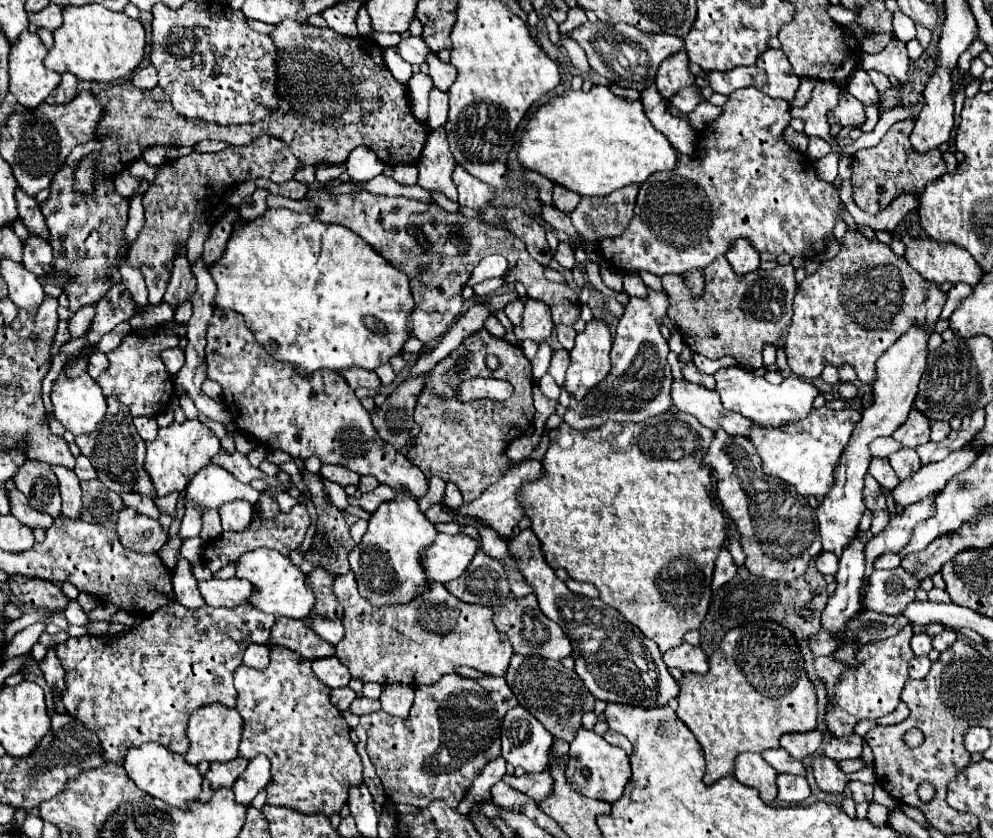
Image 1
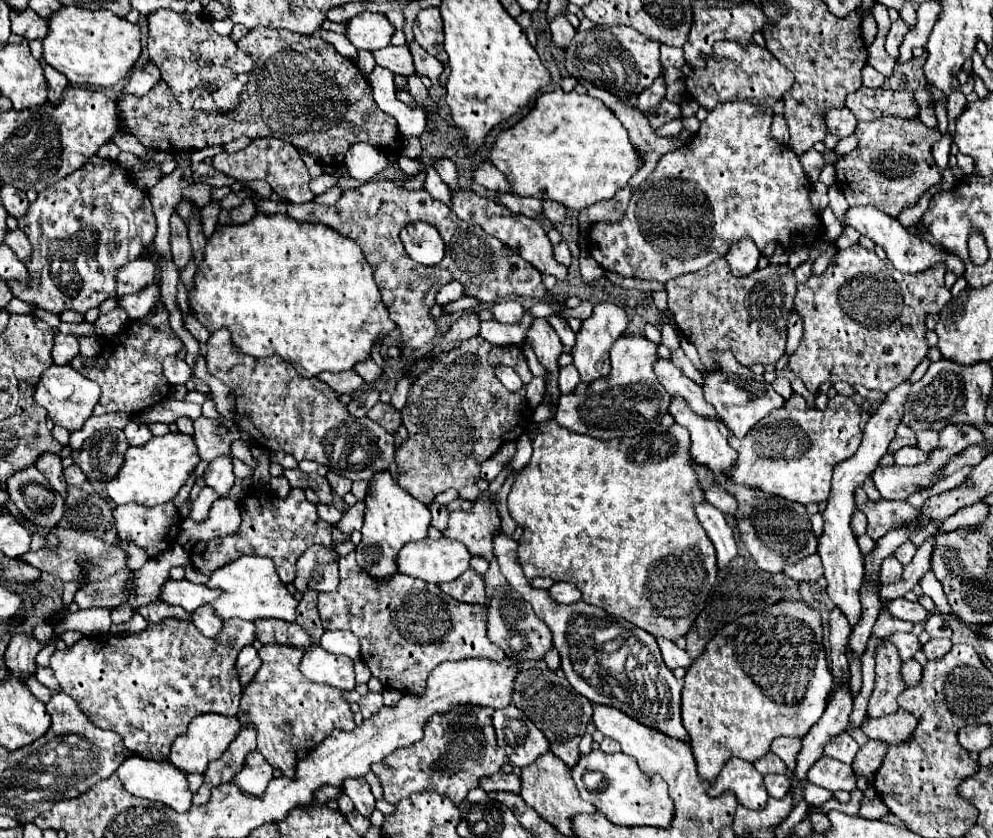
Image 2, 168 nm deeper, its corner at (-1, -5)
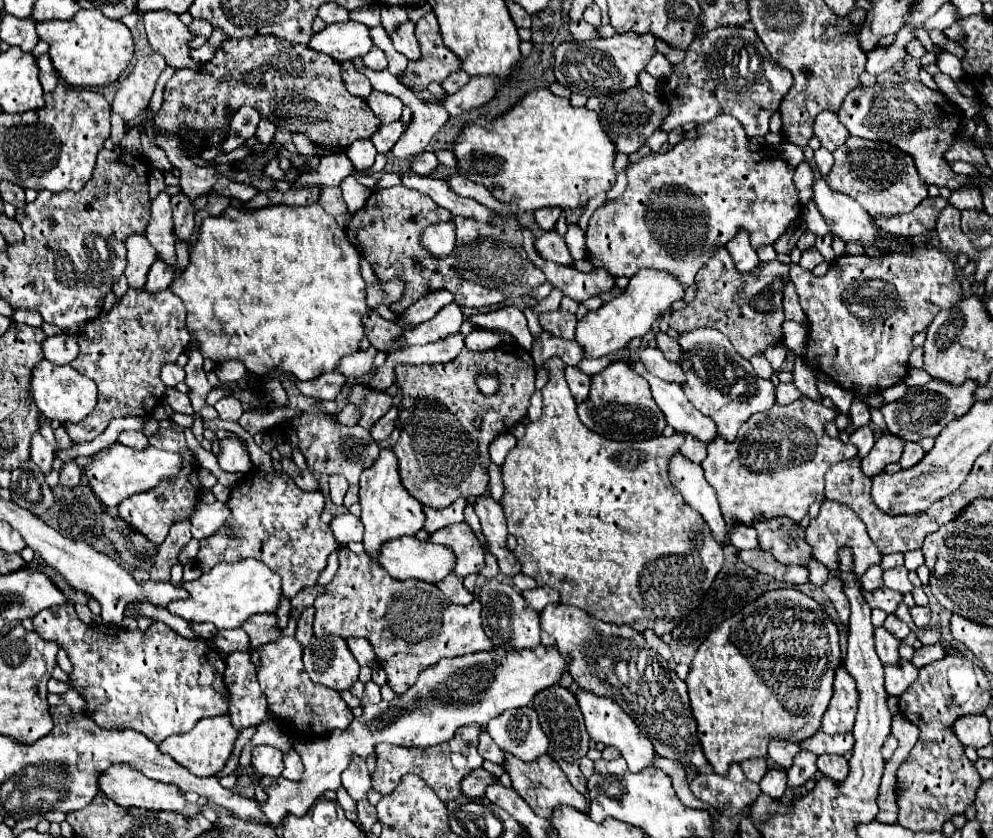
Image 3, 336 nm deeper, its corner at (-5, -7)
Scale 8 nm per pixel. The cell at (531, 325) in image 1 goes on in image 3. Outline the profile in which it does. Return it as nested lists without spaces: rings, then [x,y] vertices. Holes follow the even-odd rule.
[[[552,358],[544,366],[550,370],[550,382],[542,390],[542,394],[544,394],[542,416],[536,422],[526,424],[526,434],[522,438],[518,438],[516,446],[508,452],[506,460],[500,466],[502,468],[502,482],[504,482],[504,496],[502,496],[500,502],[504,506],[508,532],[514,534],[514,538],[518,542],[516,548],[514,548],[514,556],[522,566],[522,574],[532,576],[538,582],[538,586],[546,584],[546,586],[558,590],[562,604],[576,606],[584,612],[588,612],[590,616],[602,620],[602,622],[618,624],[618,626],[628,624],[636,632],[642,632],[642,630],[650,628],[658,636],[664,634],[664,632],[672,632],[676,628],[676,624],[692,610],[694,602],[698,600],[694,596],[704,596],[704,592],[710,588],[710,584],[714,582],[716,574],[722,568],[722,546],[712,538],[712,532],[710,532],[708,524],[702,520],[702,516],[698,516],[698,512],[694,512],[682,500],[682,494],[678,494],[676,488],[668,480],[668,456],[678,452],[680,444],[684,442],[684,436],[682,434],[674,434],[670,438],[656,436],[656,438],[650,438],[650,440],[644,440],[644,442],[634,442],[634,444],[606,440],[606,438],[590,432],[578,420],[574,398],[572,398],[572,394],[568,390],[568,384],[564,380],[564,362],[560,358]]]

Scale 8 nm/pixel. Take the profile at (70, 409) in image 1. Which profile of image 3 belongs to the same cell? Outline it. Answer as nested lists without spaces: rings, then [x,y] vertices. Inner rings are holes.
[[[42,360],[38,366],[32,368],[32,380],[30,380],[32,396],[40,412],[48,420],[60,420],[60,422],[80,422],[84,420],[96,406],[96,384],[76,372],[72,366],[56,366],[48,360]]]

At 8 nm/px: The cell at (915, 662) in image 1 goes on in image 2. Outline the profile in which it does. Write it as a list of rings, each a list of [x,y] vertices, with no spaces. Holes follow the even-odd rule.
[[[908,660],[902,664],[902,678],[908,686],[916,686],[922,678],[922,666],[916,660]]]

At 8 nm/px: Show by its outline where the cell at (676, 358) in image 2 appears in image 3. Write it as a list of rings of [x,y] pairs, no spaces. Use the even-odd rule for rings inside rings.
[[[658,332],[656,334],[656,342],[658,342],[658,348],[662,350],[662,354],[672,360],[672,362],[678,362],[682,358],[682,350],[680,346],[666,334],[666,332]]]

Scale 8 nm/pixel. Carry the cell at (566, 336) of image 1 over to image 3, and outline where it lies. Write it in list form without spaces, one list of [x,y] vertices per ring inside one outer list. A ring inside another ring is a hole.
[[[558,308],[554,312],[542,312],[540,316],[540,326],[554,334],[554,336],[560,336],[564,340],[574,340],[574,328],[576,328],[576,316]]]

